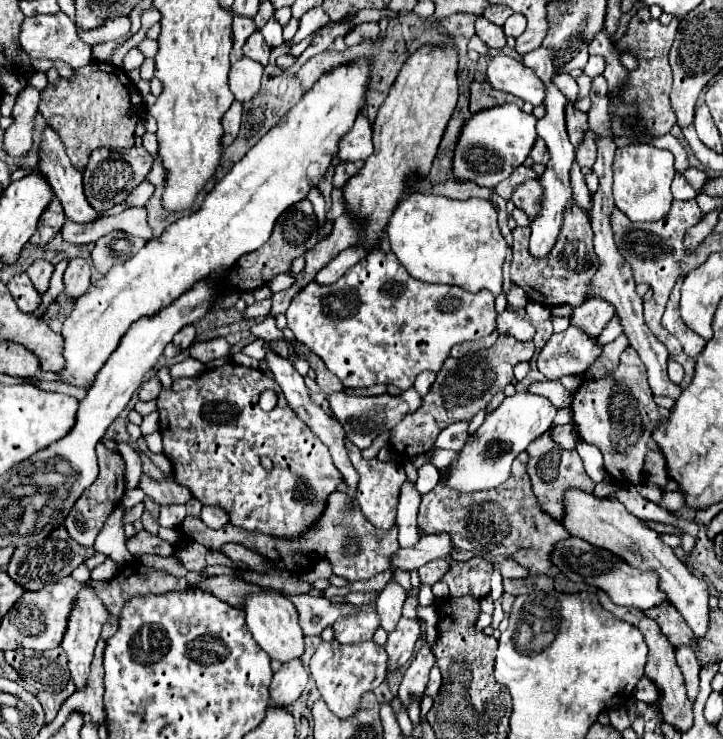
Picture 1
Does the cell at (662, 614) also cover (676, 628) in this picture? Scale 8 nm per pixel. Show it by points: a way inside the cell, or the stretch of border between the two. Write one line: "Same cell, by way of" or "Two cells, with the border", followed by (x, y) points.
Same cell, by way of (667, 623)

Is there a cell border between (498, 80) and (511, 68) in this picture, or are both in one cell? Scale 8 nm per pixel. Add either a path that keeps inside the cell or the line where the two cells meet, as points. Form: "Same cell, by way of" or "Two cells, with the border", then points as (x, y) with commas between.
Same cell, by way of (504, 75)

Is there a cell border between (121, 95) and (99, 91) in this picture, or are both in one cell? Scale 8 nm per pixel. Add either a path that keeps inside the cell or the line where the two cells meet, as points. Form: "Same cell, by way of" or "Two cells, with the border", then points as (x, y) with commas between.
Same cell, by way of (110, 89)

